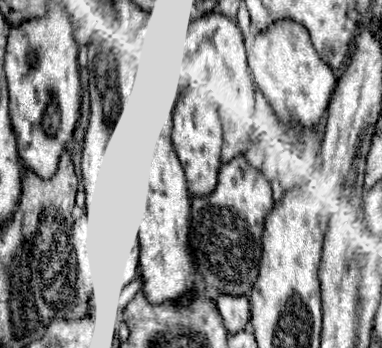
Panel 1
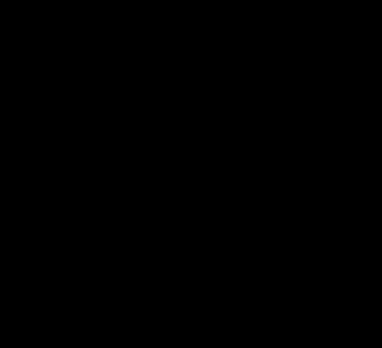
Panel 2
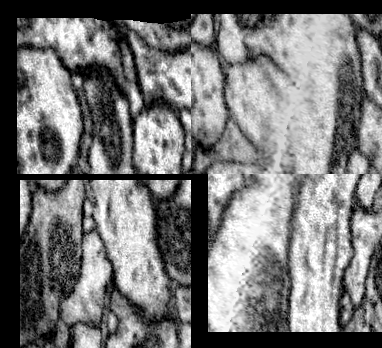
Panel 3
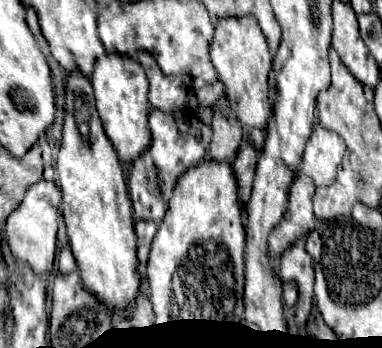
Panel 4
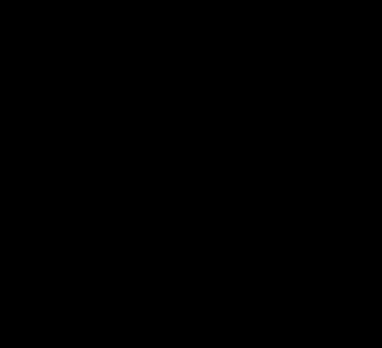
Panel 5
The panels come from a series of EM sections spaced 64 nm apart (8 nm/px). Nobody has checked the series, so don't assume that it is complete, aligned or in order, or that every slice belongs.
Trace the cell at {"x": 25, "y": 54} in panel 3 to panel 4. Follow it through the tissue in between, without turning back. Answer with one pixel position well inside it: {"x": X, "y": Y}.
{"x": 9, "y": 68}

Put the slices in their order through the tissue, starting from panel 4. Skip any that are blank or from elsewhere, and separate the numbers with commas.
4, 3, 1

